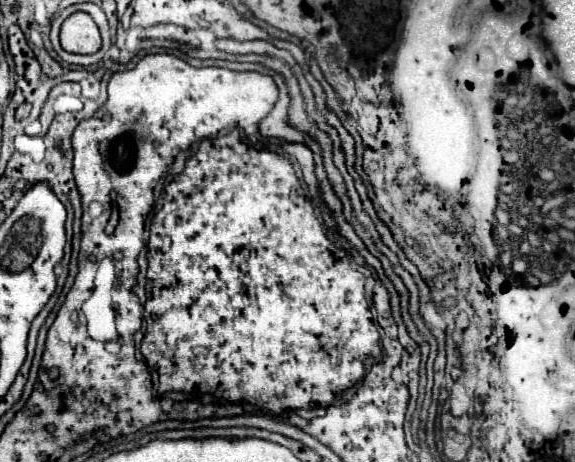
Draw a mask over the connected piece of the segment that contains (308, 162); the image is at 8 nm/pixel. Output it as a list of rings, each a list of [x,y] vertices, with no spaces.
[[[291,142],[287,144],[287,154],[293,156],[301,168],[303,168],[303,180],[309,184],[309,194],[313,200],[321,200],[321,190],[319,190],[319,180],[315,176],[315,160],[313,160],[313,150],[303,144],[303,142]]]

